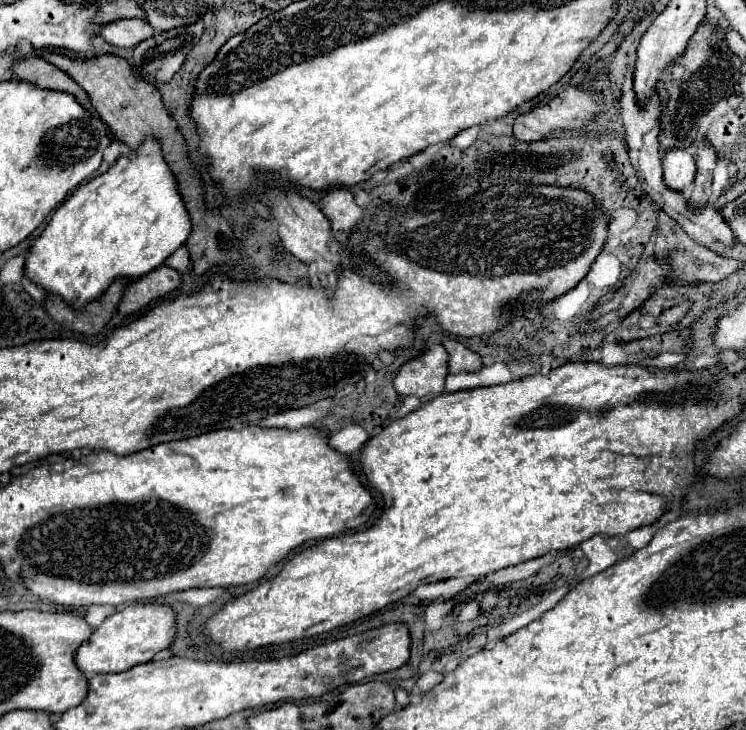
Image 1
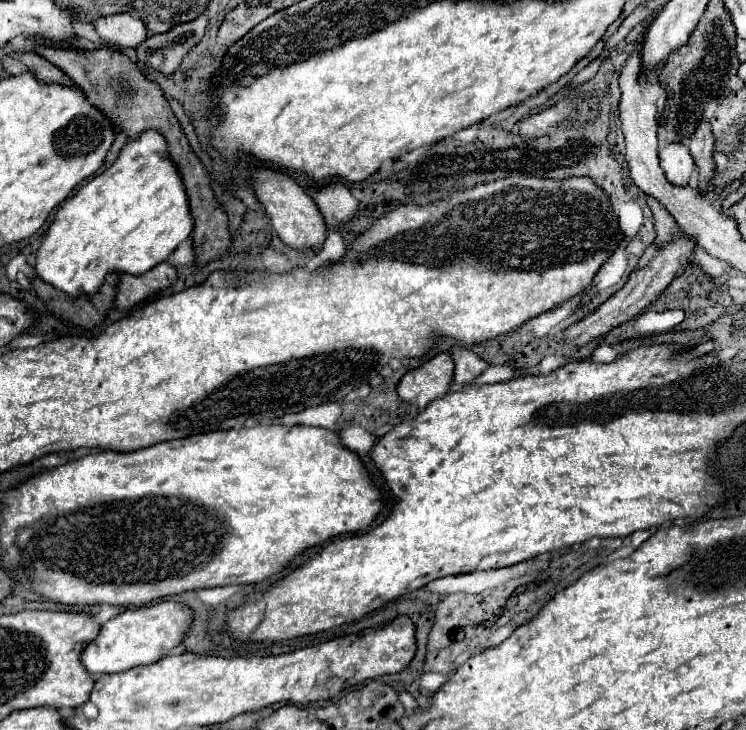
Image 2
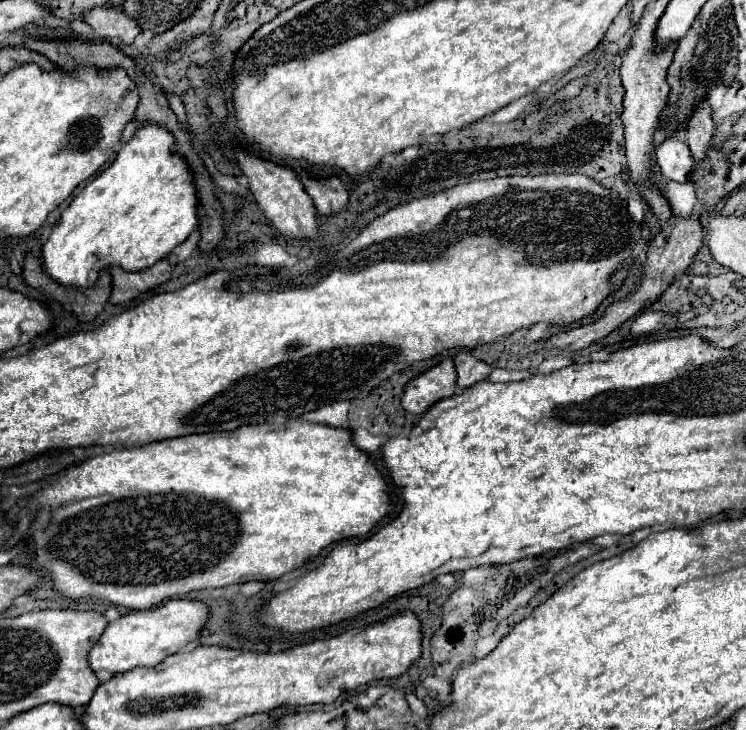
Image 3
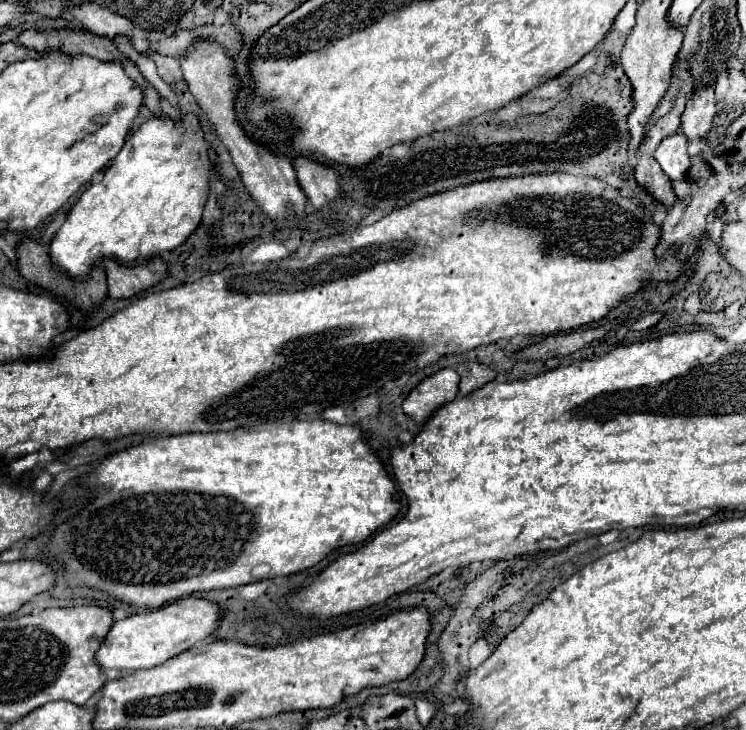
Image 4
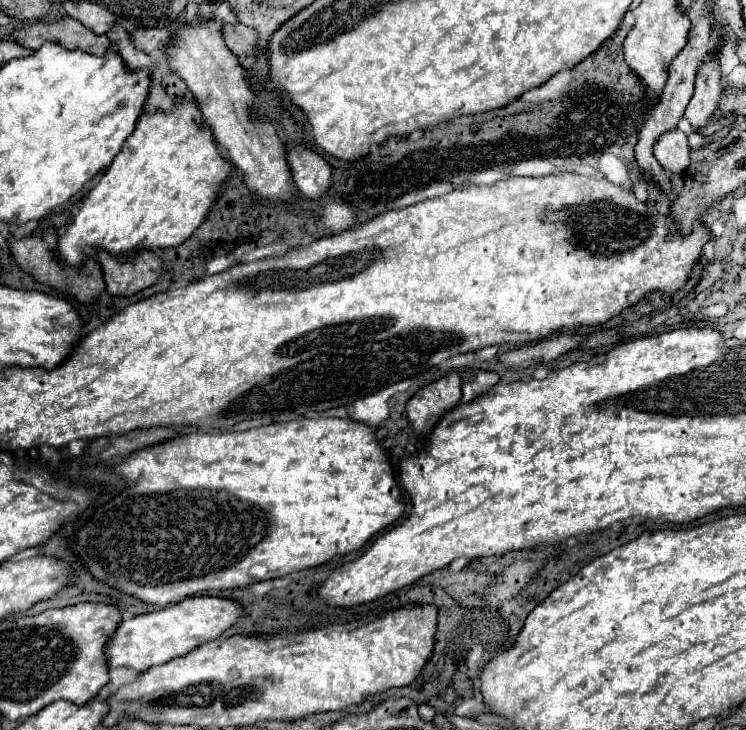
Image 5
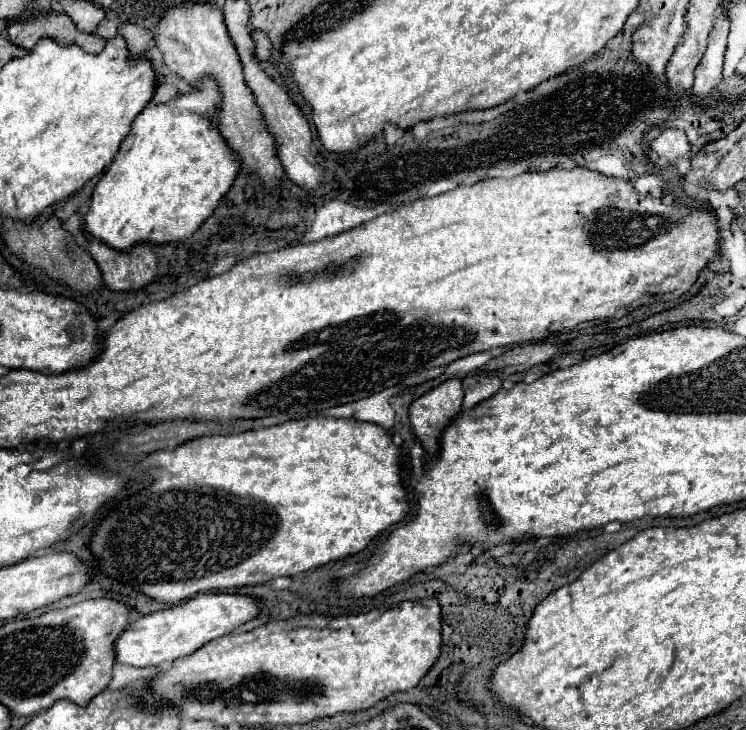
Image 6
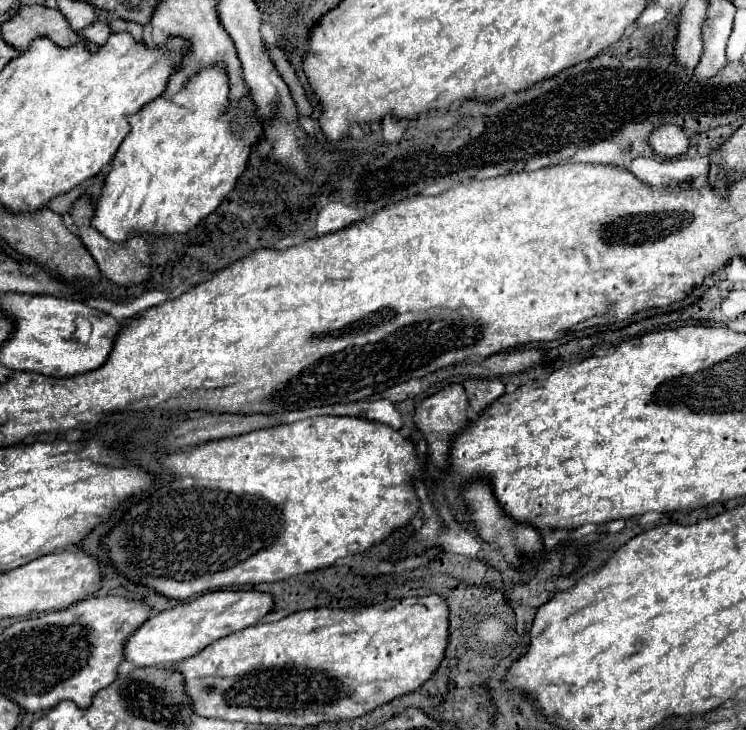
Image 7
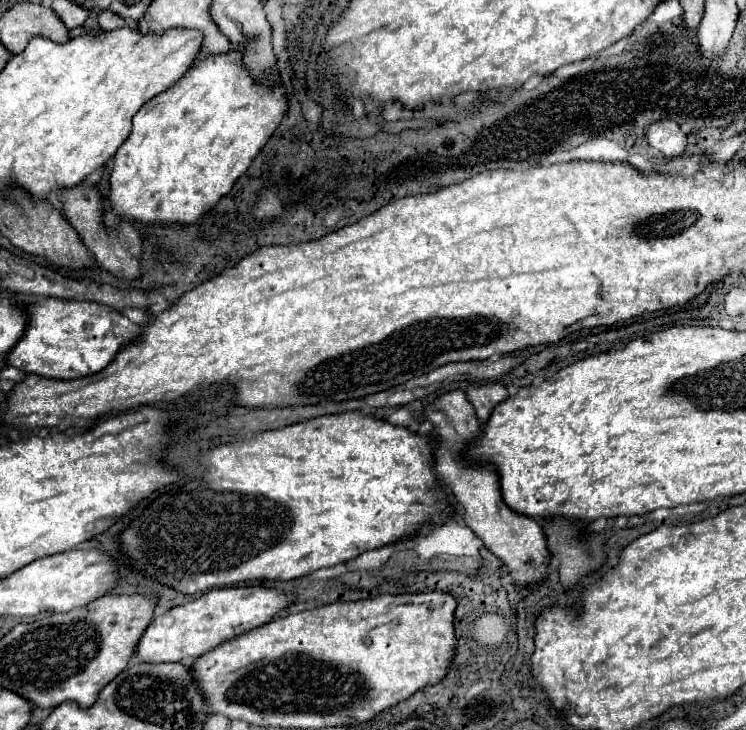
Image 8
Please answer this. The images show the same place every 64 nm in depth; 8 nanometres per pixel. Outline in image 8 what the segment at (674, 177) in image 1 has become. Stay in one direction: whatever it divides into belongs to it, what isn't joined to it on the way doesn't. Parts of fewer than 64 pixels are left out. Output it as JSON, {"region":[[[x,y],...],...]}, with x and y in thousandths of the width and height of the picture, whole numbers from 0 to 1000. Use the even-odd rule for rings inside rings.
{"region":[[[885,164],[877,167],[877,173],[869,173],[866,189],[890,216],[906,216],[920,205],[920,184],[901,164]]]}

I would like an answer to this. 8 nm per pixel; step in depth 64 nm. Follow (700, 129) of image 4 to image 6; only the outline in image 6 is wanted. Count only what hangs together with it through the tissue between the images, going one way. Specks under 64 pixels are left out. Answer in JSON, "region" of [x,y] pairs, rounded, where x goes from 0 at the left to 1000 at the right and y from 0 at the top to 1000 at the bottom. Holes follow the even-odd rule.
{"region":[[[962,11],[954,52],[949,55],[949,68],[933,93],[933,110],[930,110],[930,132],[933,134],[941,134],[941,137],[949,134],[968,112],[973,49],[976,49],[976,30],[971,30],[971,25],[965,25],[965,11]]]}

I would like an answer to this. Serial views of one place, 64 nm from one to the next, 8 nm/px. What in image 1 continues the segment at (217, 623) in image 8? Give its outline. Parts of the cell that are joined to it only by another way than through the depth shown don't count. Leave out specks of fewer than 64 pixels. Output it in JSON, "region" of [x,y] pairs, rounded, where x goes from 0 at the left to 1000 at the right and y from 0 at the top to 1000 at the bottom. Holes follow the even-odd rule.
{"region":[[[172,827],[166,836],[153,838],[131,860],[123,863],[123,871],[102,890],[99,907],[113,926],[126,926],[134,921],[166,921],[182,910],[204,904],[214,890],[223,890],[233,877],[233,852],[236,841],[228,830]]]}

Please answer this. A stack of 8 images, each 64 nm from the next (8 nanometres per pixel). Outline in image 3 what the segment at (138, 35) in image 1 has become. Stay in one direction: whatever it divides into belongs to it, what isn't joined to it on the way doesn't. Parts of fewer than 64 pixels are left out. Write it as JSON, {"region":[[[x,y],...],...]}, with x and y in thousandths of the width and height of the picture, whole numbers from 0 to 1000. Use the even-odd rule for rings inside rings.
{"region":[[[126,11],[118,19],[113,19],[113,27],[126,38],[126,44],[150,60],[177,60],[180,52],[190,44],[185,30],[174,25],[172,19],[164,19],[164,14],[147,14],[147,11]]]}

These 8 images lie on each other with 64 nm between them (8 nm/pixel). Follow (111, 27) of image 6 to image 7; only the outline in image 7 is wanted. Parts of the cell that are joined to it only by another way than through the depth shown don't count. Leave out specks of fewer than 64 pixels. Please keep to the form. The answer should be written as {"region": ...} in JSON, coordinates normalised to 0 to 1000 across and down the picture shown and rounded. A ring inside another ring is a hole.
{"region":[[[131,27],[131,30],[126,30],[123,38],[118,36],[118,41],[110,41],[107,47],[110,47],[113,52],[129,58],[129,60],[139,60],[139,55],[150,47],[150,41],[145,38],[145,30],[142,30],[142,27]]]}

